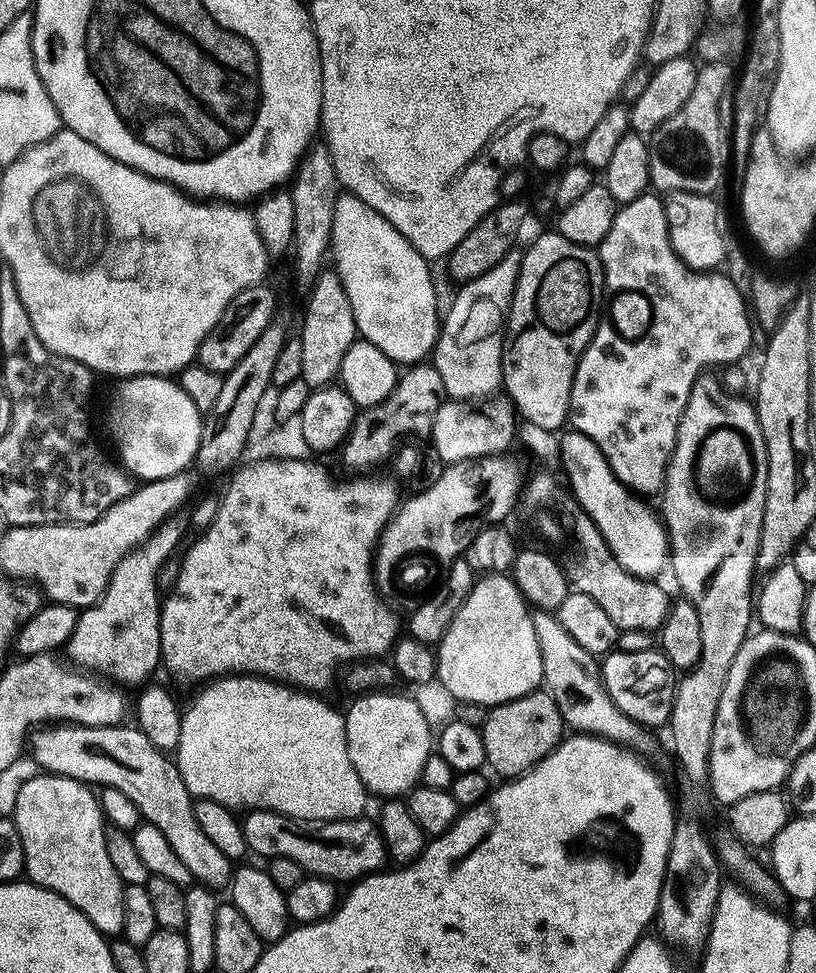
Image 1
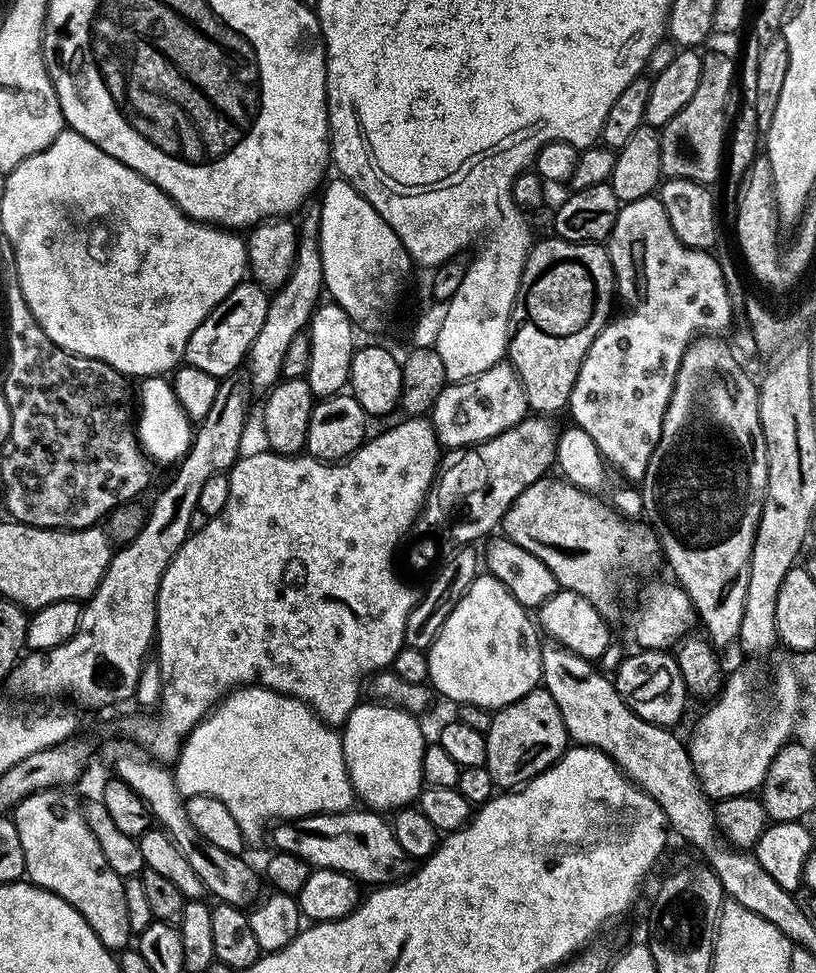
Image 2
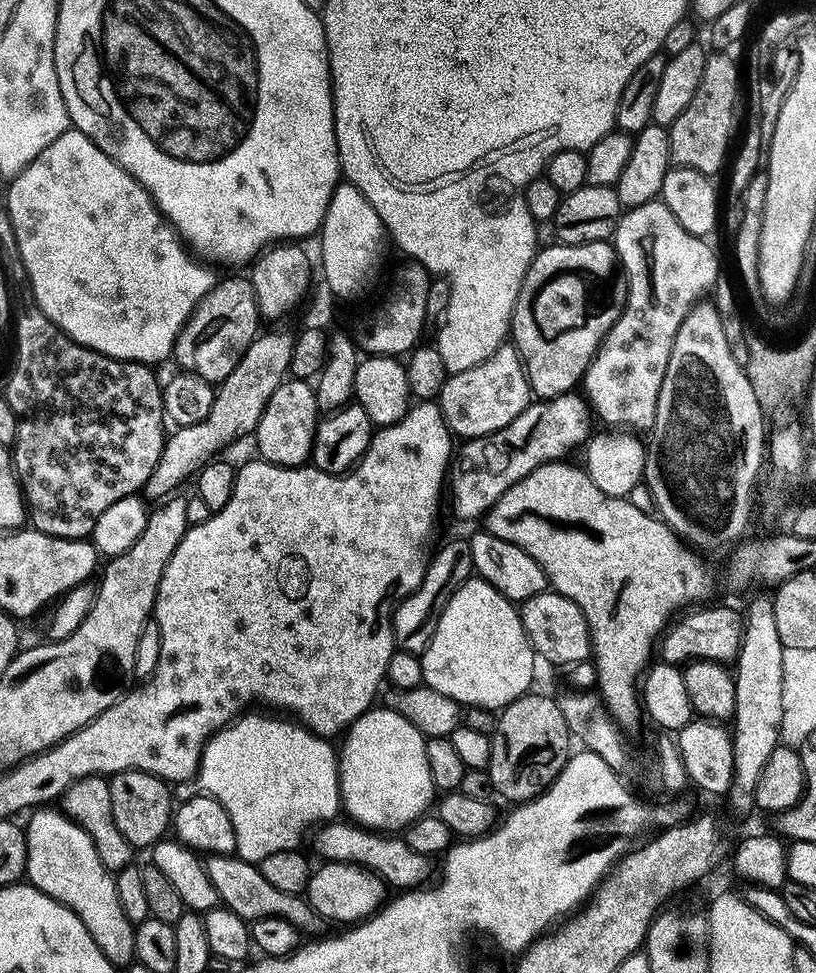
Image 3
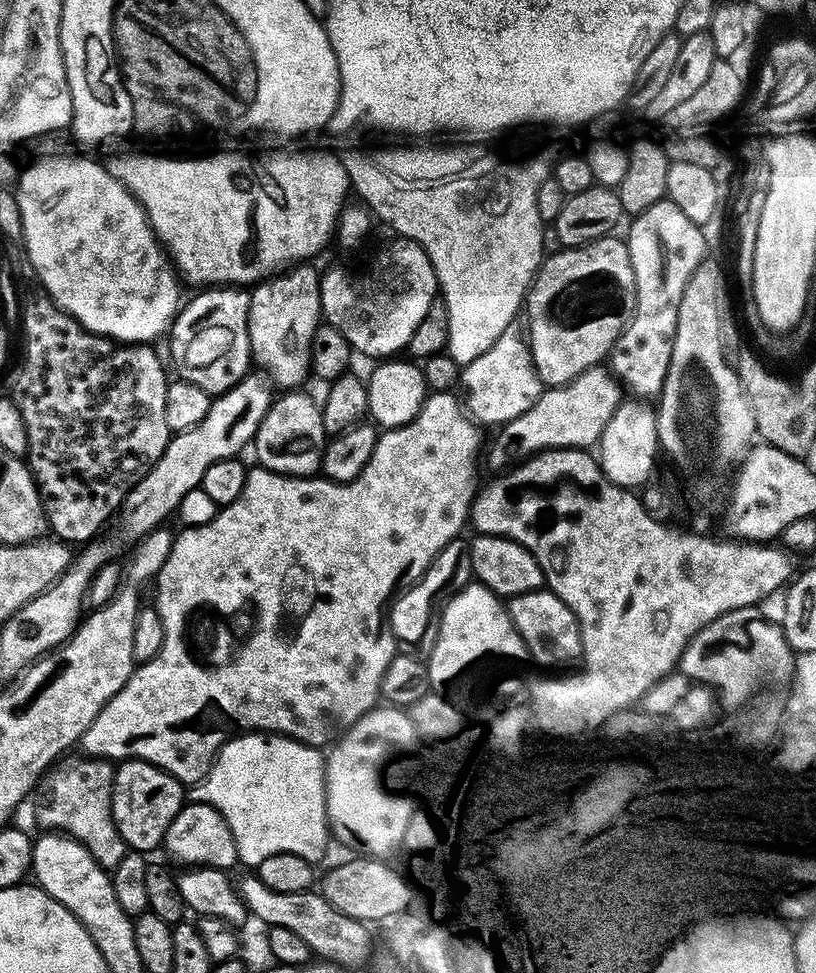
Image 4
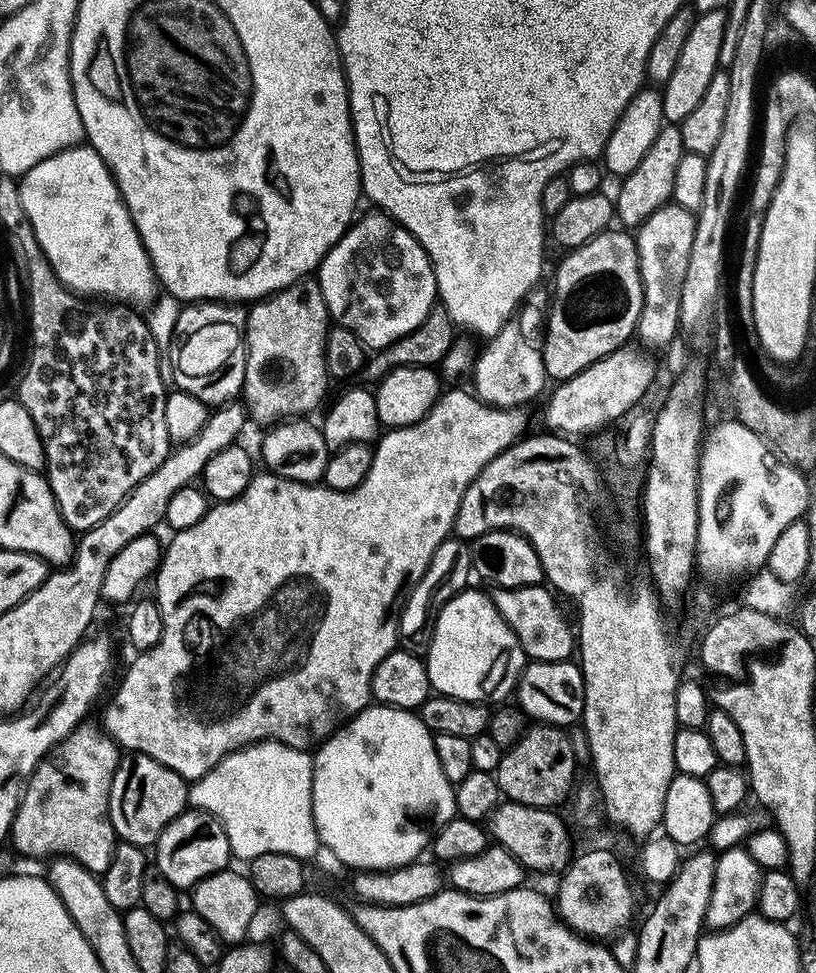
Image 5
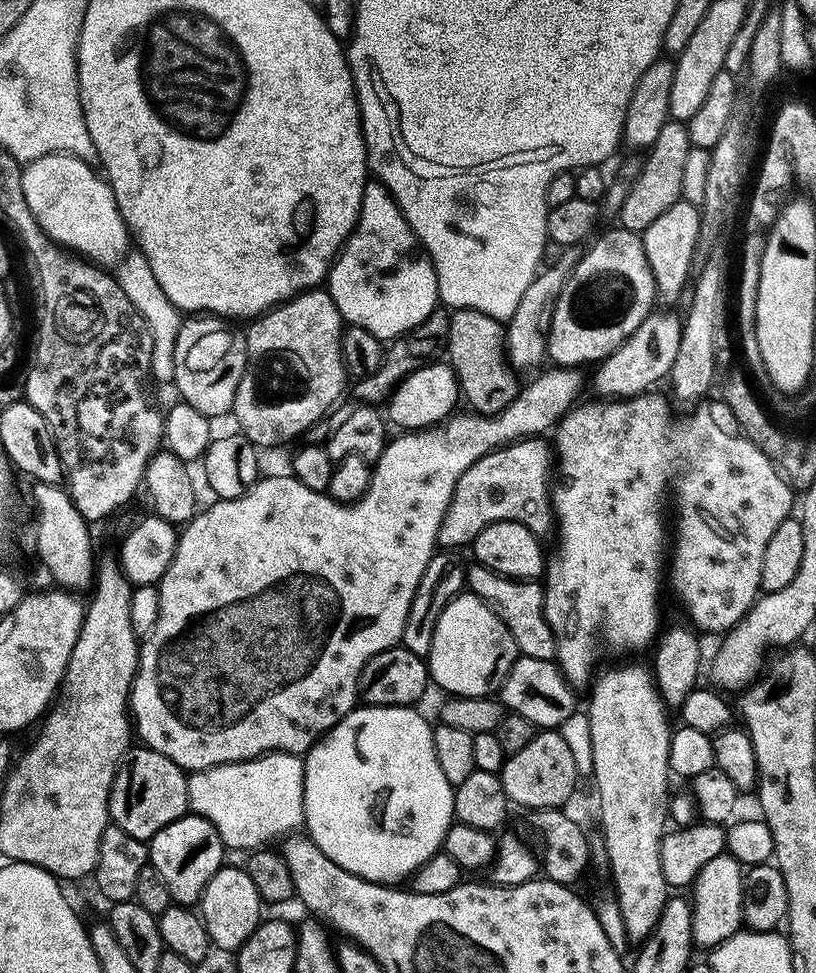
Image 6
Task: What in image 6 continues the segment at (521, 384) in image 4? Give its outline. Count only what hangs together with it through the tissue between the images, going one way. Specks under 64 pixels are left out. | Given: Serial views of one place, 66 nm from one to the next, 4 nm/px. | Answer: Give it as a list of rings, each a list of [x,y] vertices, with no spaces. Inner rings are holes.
[[[569,248],[561,251],[559,255],[560,261],[549,272],[548,269],[541,271],[540,275],[534,278],[534,282],[530,282],[530,290],[526,290],[514,318],[507,325],[508,363],[517,370],[536,367],[539,369],[541,367],[539,364],[548,356],[548,331],[552,329],[556,307],[562,298],[562,290],[568,285],[568,279],[579,266],[582,252],[580,248]]]

